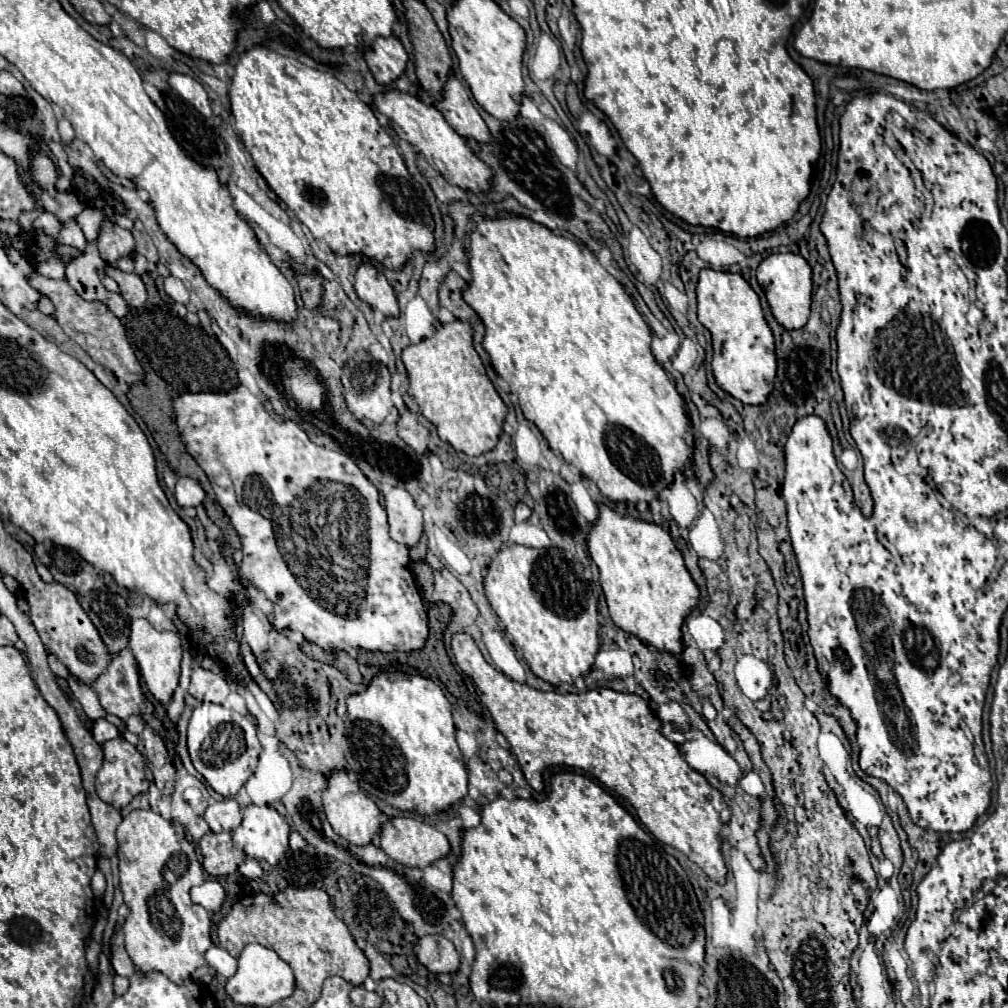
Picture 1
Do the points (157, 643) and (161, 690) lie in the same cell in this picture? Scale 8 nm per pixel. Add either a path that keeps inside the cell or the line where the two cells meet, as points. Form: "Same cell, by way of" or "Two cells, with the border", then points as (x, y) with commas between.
Same cell, by way of (158, 667)

